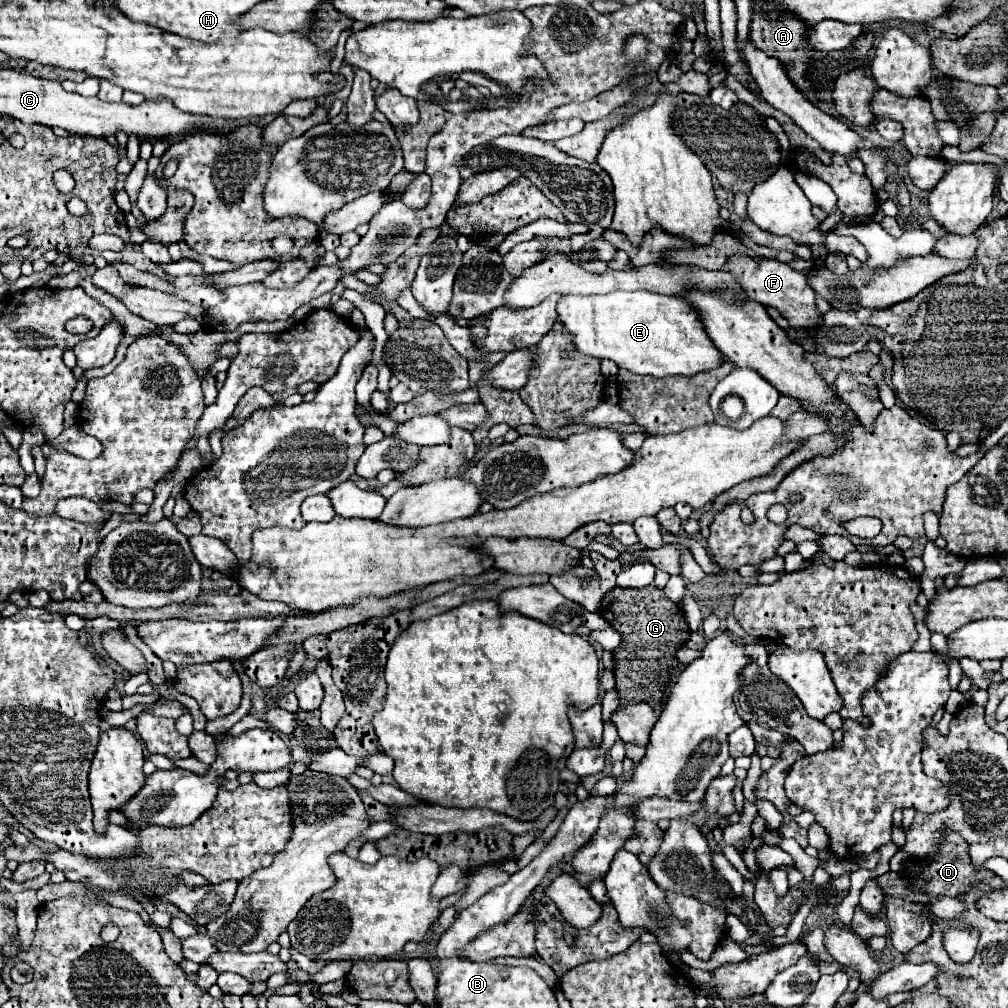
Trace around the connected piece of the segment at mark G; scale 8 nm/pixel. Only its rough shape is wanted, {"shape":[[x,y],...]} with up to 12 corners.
{"shape":[[614,587],[598,613],[620,707],[660,711],[690,635],[662,589]]}

